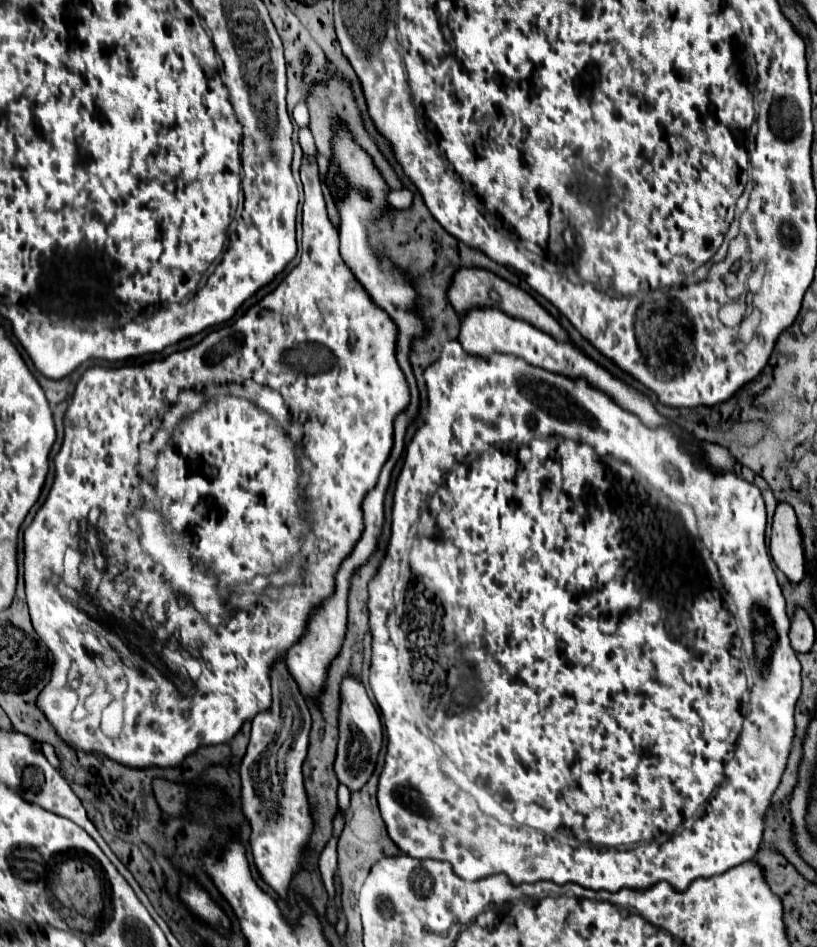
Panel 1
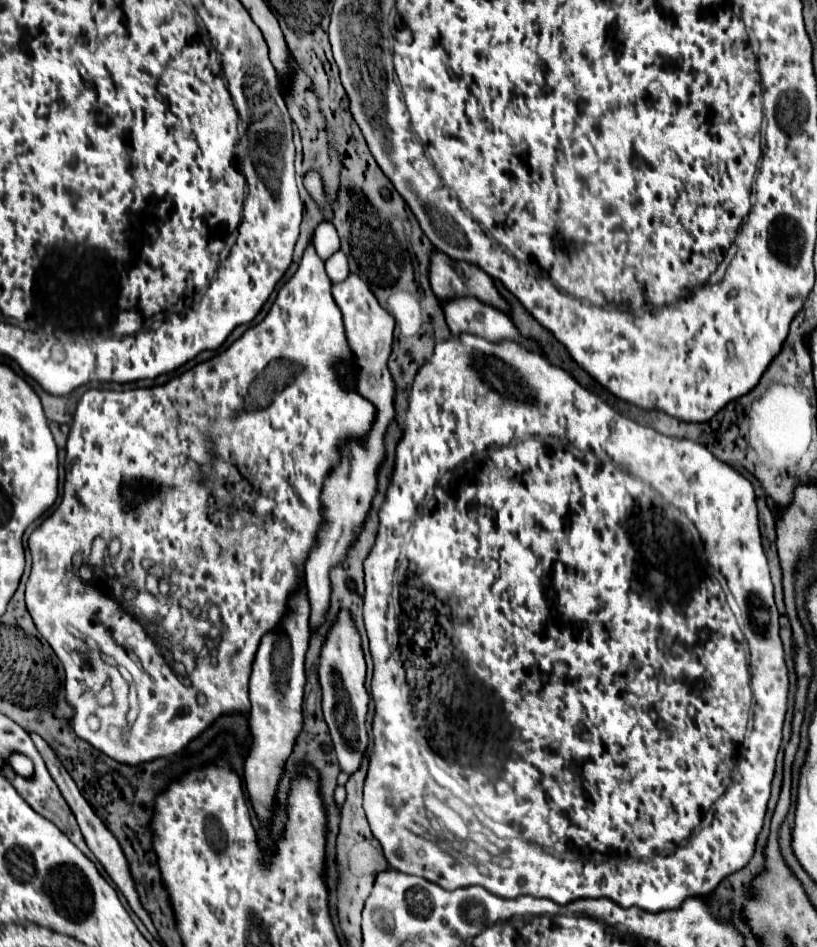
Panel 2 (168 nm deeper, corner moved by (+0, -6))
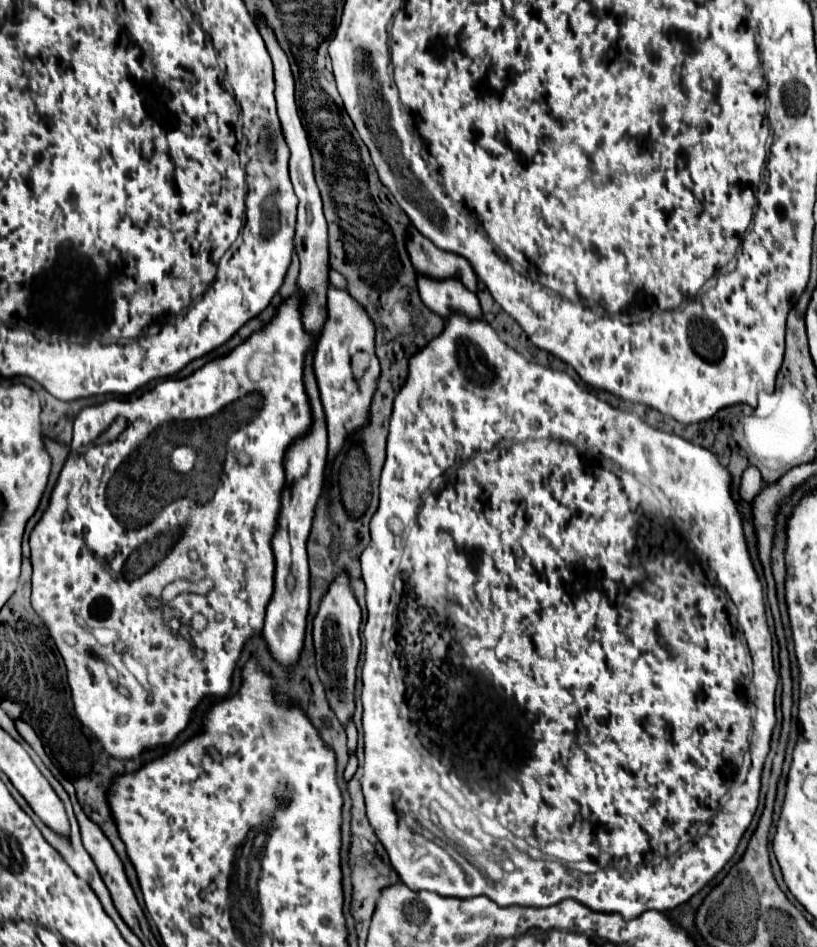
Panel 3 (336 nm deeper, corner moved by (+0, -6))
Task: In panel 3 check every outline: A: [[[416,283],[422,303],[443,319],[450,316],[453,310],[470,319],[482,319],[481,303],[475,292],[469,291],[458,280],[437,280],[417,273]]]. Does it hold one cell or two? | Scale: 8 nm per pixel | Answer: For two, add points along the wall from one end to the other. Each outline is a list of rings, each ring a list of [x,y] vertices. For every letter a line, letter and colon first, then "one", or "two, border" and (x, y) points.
A: one

